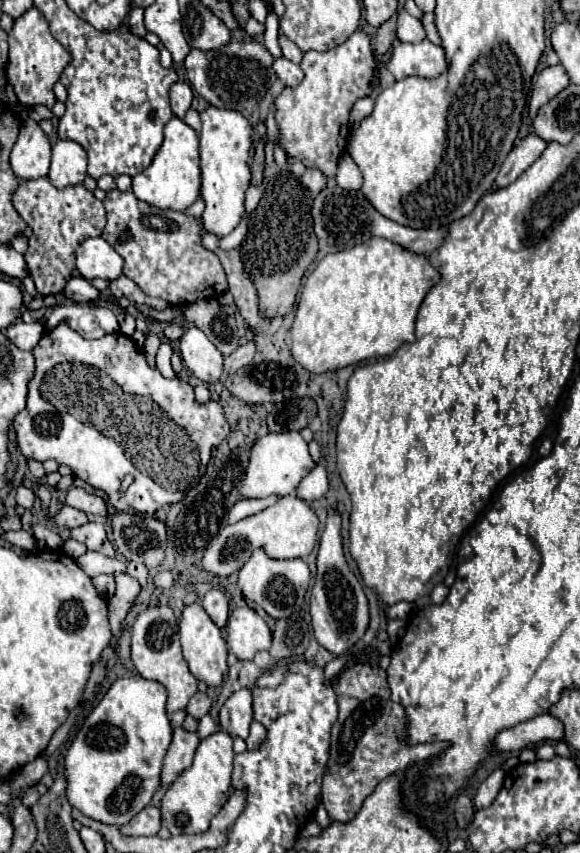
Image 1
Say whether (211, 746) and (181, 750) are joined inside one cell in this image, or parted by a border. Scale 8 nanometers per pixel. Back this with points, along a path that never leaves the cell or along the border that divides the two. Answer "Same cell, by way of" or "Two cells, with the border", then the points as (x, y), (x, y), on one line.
Two cells, with the border (167, 789), (174, 783), (175, 778), (179, 777), (179, 774), (182, 774), (191, 767), (191, 762), (194, 760), (196, 749), (201, 740)

